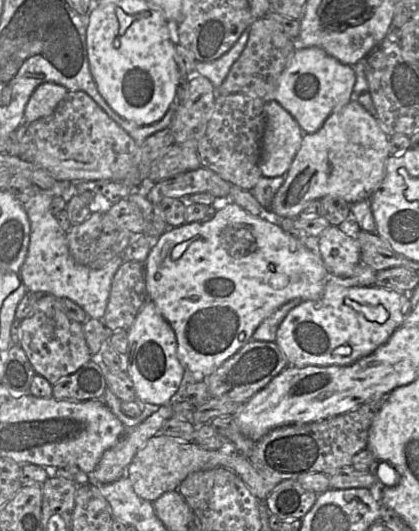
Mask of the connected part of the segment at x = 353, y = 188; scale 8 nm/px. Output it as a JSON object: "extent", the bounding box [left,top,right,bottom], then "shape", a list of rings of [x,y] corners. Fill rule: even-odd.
{"extent":[270,101,391,218],"shape":[[[357,101],[333,112],[320,130],[304,134],[301,147],[276,193],[270,212],[285,218],[297,218],[313,200],[326,196],[340,197],[349,204],[370,199],[385,178],[391,155],[389,136],[368,111]]]}

